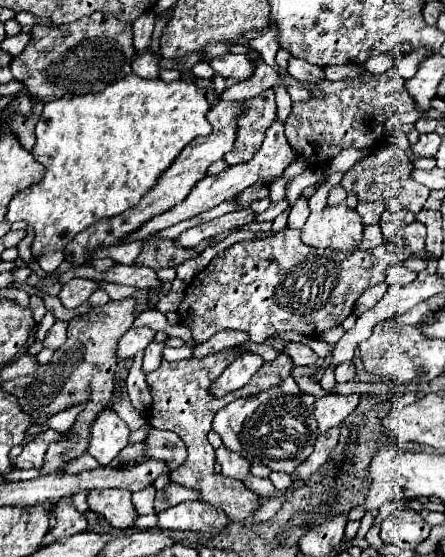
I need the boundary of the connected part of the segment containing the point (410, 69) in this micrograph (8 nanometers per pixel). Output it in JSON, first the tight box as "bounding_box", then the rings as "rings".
{"bounding_box":[394,50,428,80],"rings":[[[416,50],[416,52],[412,52],[410,56],[404,56],[402,60],[398,60],[398,62],[394,64],[394,70],[398,70],[398,74],[400,74],[404,80],[410,80],[410,78],[416,74],[416,70],[418,70],[418,62],[422,62],[426,56],[428,56],[426,50]]]}

